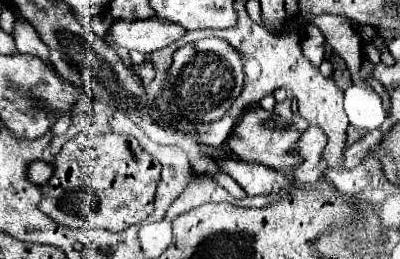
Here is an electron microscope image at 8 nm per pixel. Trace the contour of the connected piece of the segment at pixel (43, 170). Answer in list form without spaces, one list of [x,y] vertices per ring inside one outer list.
[[[37,160],[37,162],[31,162],[29,172],[31,172],[31,180],[35,180],[35,184],[43,186],[53,176],[53,164],[47,164],[43,160]]]

